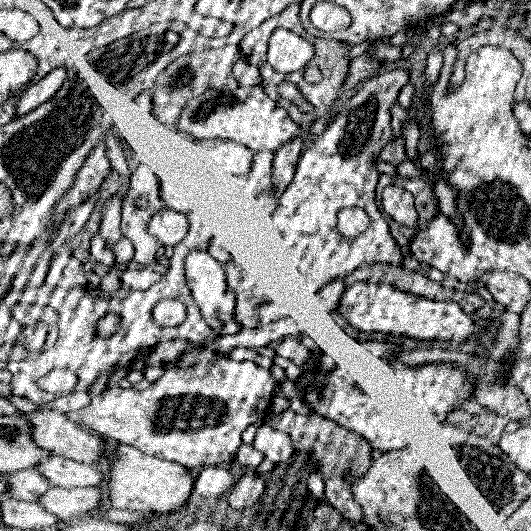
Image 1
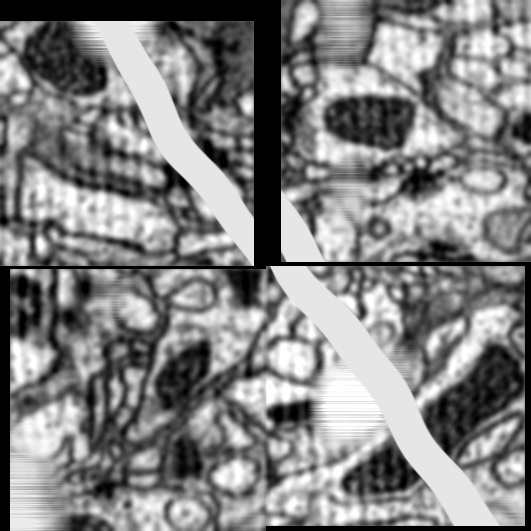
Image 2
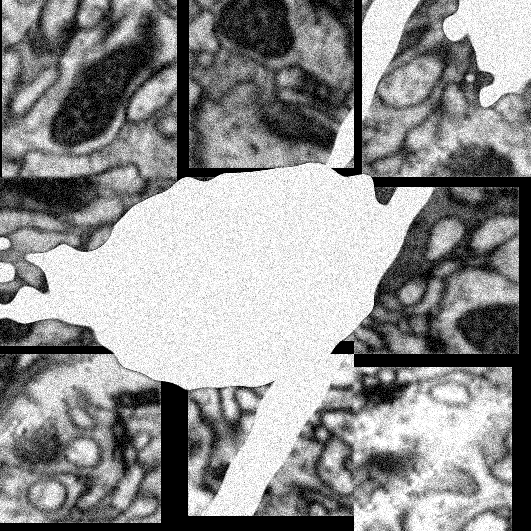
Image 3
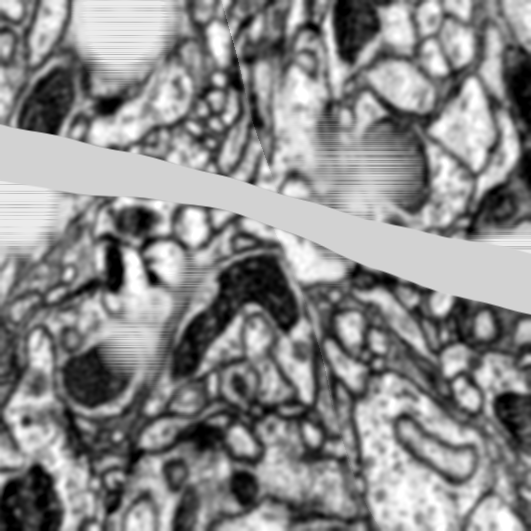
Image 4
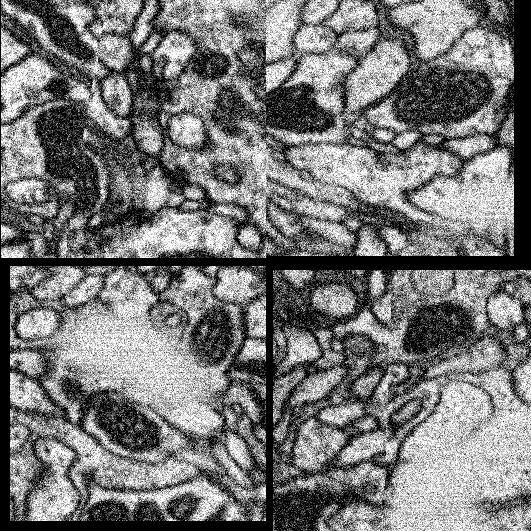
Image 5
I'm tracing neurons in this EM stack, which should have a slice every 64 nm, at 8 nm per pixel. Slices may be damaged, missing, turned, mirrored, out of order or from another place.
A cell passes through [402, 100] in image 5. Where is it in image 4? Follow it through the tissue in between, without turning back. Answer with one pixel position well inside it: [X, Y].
[412, 188]

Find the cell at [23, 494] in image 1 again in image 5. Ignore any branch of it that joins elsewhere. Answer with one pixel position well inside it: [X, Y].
[318, 39]

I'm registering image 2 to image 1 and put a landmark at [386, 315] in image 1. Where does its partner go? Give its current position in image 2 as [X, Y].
[138, 225]

